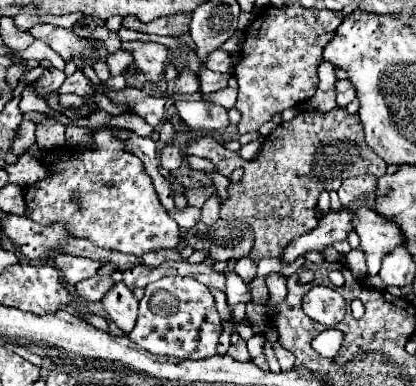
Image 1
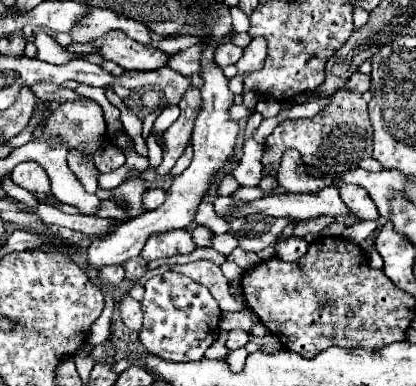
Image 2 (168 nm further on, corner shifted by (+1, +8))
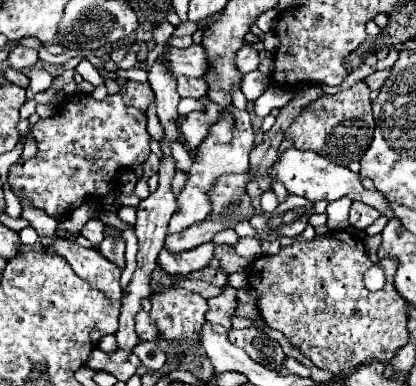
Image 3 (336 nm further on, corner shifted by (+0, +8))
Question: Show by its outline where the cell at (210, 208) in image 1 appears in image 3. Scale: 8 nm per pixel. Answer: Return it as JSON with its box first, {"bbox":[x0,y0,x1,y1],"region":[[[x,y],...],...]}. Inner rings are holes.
{"bbox":[235,237,261,260],"region":[[[241,237],[239,242],[235,244],[235,252],[237,255],[247,258],[247,260],[255,260],[261,254],[261,244],[259,240],[252,237]]]}

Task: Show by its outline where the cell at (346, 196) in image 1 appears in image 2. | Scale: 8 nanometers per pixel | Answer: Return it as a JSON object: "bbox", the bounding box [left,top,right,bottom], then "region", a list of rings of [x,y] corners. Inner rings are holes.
{"bbox":[340,184,378,220],"region":[[[352,184],[340,188],[340,198],[344,200],[346,208],[356,214],[360,220],[378,220],[378,210],[372,204],[368,192],[364,188],[356,188]]]}

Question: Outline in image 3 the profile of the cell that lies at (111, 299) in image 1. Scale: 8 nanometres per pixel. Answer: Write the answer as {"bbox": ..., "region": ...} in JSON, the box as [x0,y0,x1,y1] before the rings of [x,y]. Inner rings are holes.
{"bbox":[135,310,157,340],"region":[[[141,310],[137,316],[135,316],[135,332],[141,340],[155,340],[157,338],[157,328],[153,326],[151,318],[149,318],[149,312]]]}

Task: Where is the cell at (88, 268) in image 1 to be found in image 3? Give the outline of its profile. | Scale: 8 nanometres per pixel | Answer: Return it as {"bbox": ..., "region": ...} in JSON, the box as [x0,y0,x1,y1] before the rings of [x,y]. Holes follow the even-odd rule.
{"bbox":[167,104,253,234],"region":[[[233,104],[225,106],[221,110],[219,120],[209,128],[207,138],[195,148],[193,152],[193,166],[189,170],[189,178],[183,186],[183,190],[177,196],[177,210],[171,216],[167,234],[181,232],[189,228],[195,222],[207,220],[211,214],[209,208],[209,192],[213,190],[215,180],[219,180],[225,174],[241,174],[249,168],[249,152],[253,148],[253,126],[251,126],[251,114],[247,110],[237,110]]]}

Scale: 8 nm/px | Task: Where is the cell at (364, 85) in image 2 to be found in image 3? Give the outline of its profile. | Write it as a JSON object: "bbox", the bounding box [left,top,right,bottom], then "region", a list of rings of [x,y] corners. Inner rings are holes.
{"bbox":[365,70,389,90],"region":[[[377,70],[377,72],[373,72],[373,74],[369,74],[369,76],[365,78],[365,84],[367,84],[371,90],[379,90],[379,88],[383,86],[383,82],[385,82],[387,76],[389,76],[389,70]]]}

